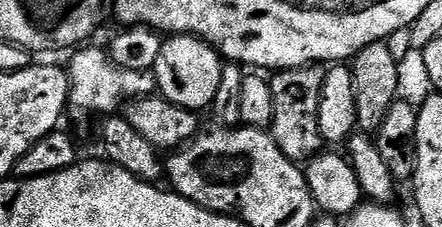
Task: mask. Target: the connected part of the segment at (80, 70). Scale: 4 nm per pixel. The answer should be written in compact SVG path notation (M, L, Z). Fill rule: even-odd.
M88 45L77 50L73 54L77 55L73 57L72 64L67 64L66 67L70 80L68 92L68 101L71 104L70 115L73 115L74 118L84 119L87 115L112 117L119 112L116 110L120 106L123 108L129 102L128 95L136 95L132 97L152 97L157 94L156 76L152 71L122 69L112 60L111 54L105 48L103 51L100 47L92 46Z

